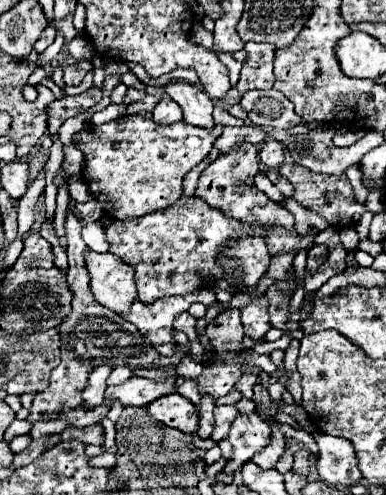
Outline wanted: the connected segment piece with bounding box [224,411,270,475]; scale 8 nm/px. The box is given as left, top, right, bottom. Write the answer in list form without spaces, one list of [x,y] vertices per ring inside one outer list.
[[[238,413],[232,423],[228,441],[234,447],[234,459],[226,463],[224,473],[234,475],[234,471],[250,461],[250,457],[262,451],[270,441],[270,425],[256,413]]]

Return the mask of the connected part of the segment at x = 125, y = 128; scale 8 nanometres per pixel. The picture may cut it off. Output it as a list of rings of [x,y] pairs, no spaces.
[[[136,113],[122,115],[100,127],[86,127],[74,133],[74,143],[84,153],[84,181],[88,183],[92,197],[104,207],[106,215],[110,219],[138,219],[158,209],[168,209],[168,205],[174,205],[180,199],[184,175],[212,151],[212,145],[222,135],[222,129],[222,125],[216,125],[216,129],[192,127],[184,121],[164,127],[156,125],[150,113]]]

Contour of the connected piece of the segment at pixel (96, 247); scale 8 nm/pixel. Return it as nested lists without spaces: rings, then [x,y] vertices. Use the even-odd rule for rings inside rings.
[[[88,224],[82,228],[81,234],[90,250],[97,253],[108,251],[108,241],[106,241],[106,233],[102,225]]]

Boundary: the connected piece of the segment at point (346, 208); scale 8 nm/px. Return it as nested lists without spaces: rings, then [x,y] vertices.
[[[296,163],[282,165],[280,173],[292,181],[294,199],[302,207],[322,215],[336,229],[346,227],[346,225],[356,225],[360,221],[362,213],[366,211],[366,207],[362,203],[358,203],[358,199],[354,195],[354,189],[352,189],[352,185],[350,185],[346,175],[344,177],[332,177],[332,175],[324,175],[324,173],[312,173],[310,169],[304,169],[302,165],[296,165]]]

